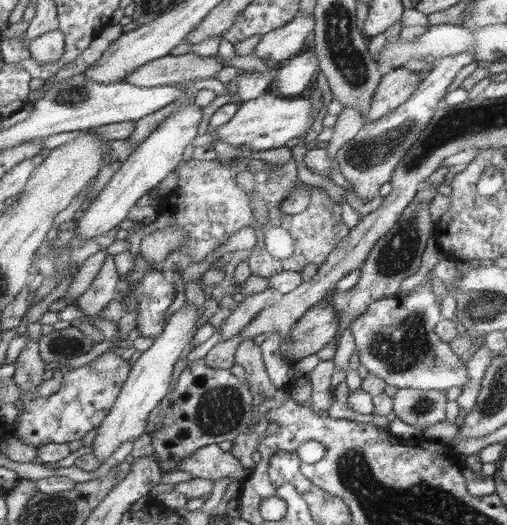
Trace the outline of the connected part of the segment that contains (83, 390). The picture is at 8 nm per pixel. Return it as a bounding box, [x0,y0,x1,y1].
[16,349,130,448]

